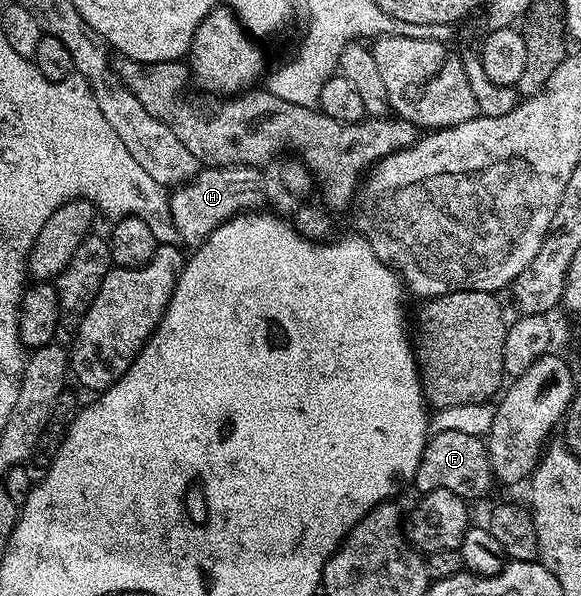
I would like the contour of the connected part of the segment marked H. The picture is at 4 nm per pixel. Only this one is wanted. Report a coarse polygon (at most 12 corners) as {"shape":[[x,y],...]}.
{"shape":[[209,167],[169,196],[180,242],[254,210],[256,170]]}

